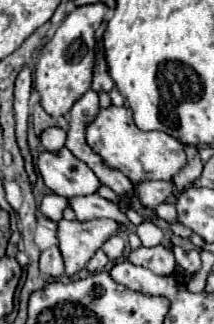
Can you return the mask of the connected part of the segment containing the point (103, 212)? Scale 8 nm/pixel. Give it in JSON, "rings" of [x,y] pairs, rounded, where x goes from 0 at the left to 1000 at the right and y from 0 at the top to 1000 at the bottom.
{"rings":[[[449,596],[439,602],[364,602],[364,608],[318,614],[318,639],[355,657],[364,682],[421,682],[421,676],[458,676],[458,670],[514,670],[514,676],[551,682],[570,694],[570,713],[598,738],[607,769],[645,769],[659,759],[645,725],[617,713],[598,670],[579,657],[561,657],[561,645],[523,620],[495,620]]]}

